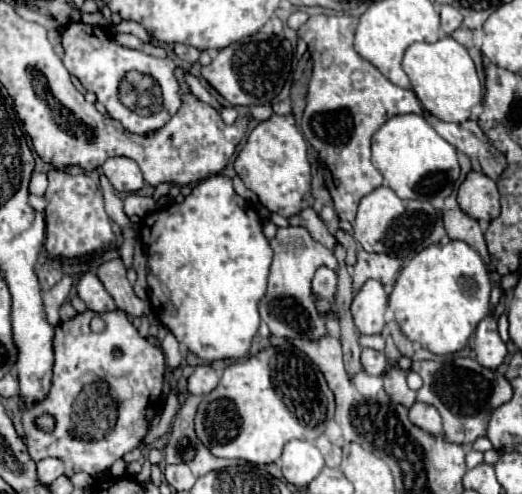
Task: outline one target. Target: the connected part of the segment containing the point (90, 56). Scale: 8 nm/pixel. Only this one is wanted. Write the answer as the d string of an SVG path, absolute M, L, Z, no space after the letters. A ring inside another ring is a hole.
M71 22L65 30L63 30L63 48L65 48L65 54L63 54L63 64L65 68L69 70L71 76L79 78L79 82L83 84L85 90L91 90L97 94L97 100L107 108L109 116L113 120L119 120L121 126L131 132L131 134L137 134L137 136L147 136L155 130L159 130L165 122L169 122L169 118L177 112L177 108L181 106L181 94L179 94L179 84L175 80L175 64L171 58L157 58L157 56L149 56L149 54L143 54L139 50L131 50L131 48L125 48L125 46L119 46L115 44L101 28L87 28L83 22ZM131 70L137 70L141 74L147 74L151 76L153 80L159 82L161 86L161 92L163 92L163 110L159 114L153 114L153 116L139 116L135 114L133 110L125 108L121 102L119 102L119 84L123 82L125 74L131 72Z

